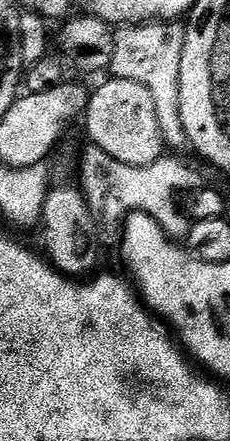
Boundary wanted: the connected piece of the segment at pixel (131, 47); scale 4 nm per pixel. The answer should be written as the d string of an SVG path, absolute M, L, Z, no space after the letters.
M179 21L146 22L135 26L122 26L114 36L114 60L110 67L113 78L134 80L147 88L154 100L154 112L158 116L158 128L169 151L189 145L186 128L180 111L180 73L184 51L185 27Z

